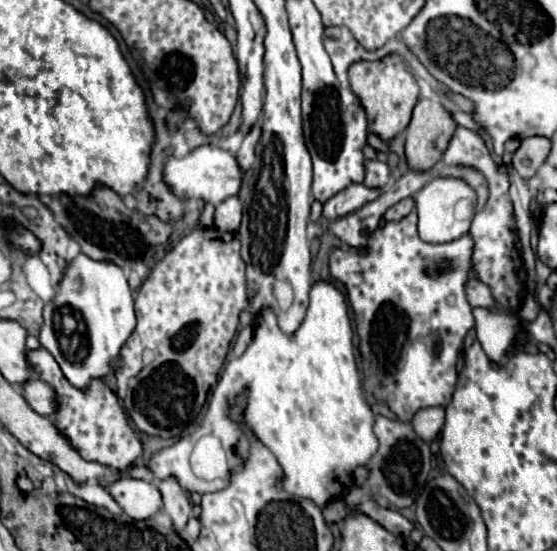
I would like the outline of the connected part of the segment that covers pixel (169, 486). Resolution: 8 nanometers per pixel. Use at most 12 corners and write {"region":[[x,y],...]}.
{"region":[[175,478],[159,482],[161,510],[185,528],[191,502]]}

